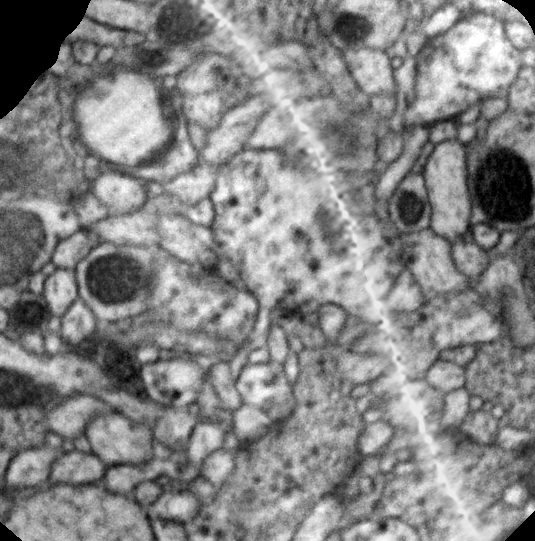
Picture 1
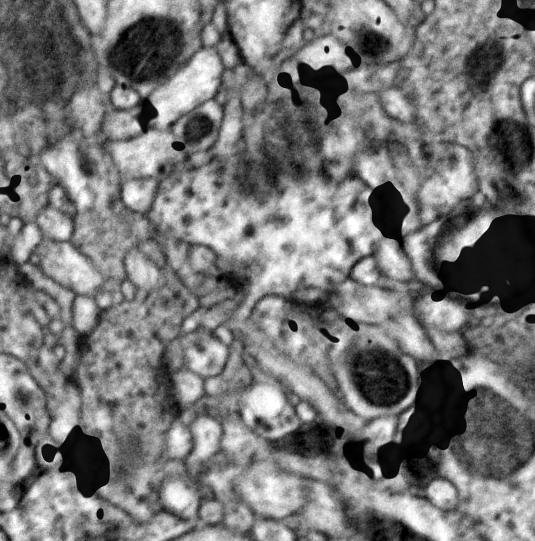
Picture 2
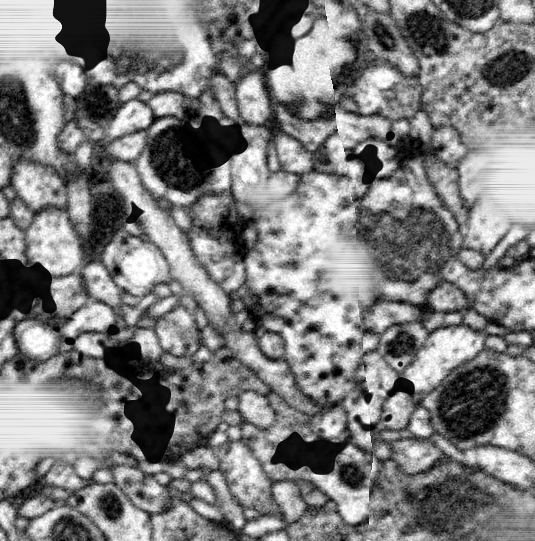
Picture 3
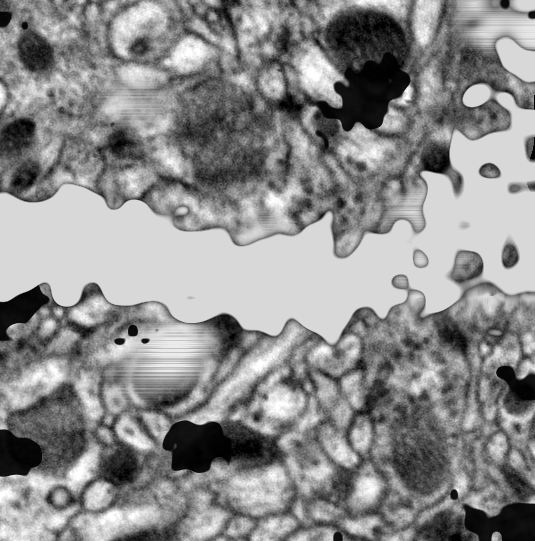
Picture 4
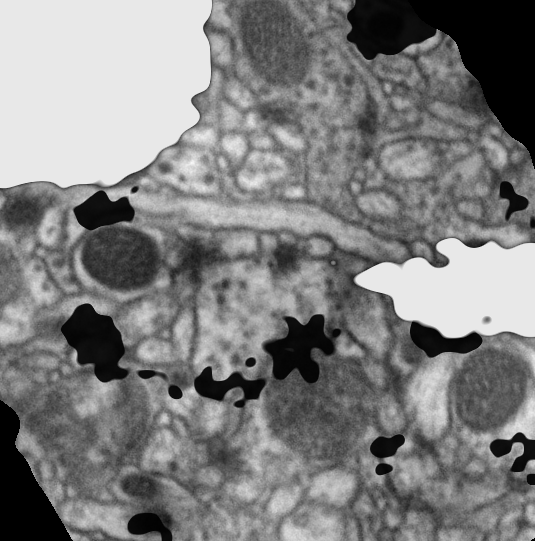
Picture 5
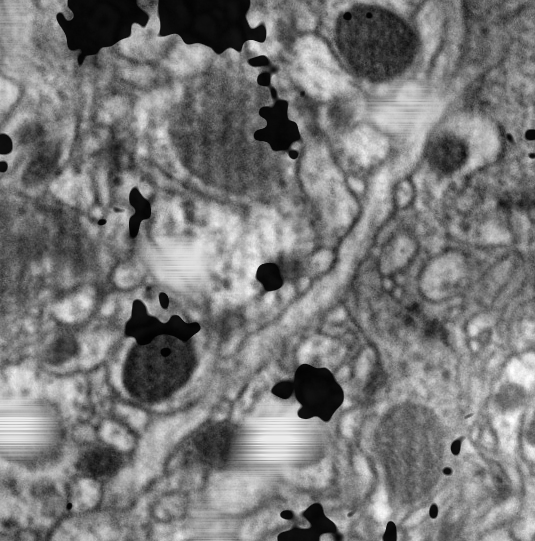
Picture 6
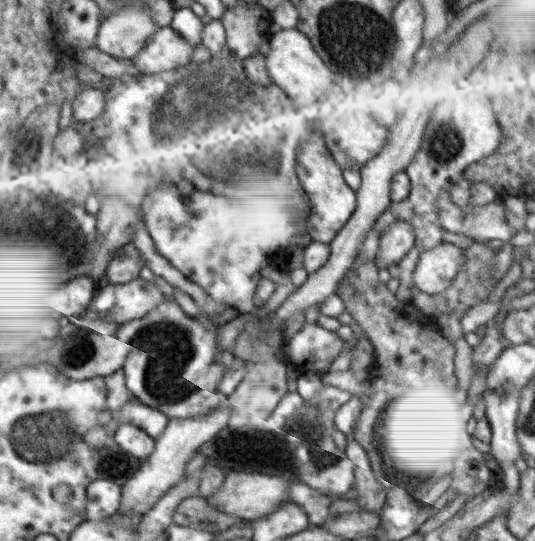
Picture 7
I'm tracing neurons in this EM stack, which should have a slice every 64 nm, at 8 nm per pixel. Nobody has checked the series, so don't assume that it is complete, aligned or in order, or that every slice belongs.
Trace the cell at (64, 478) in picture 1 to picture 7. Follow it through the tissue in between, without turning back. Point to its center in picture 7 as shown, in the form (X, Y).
(289, 519)

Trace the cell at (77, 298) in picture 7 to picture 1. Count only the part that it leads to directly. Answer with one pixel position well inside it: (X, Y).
(121, 194)

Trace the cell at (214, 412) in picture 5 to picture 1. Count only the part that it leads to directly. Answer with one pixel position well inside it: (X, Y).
(276, 130)

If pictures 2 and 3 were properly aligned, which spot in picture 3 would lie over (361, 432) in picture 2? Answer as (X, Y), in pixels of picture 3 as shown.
(121, 168)

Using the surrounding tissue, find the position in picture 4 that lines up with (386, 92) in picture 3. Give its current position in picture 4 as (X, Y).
(77, 174)

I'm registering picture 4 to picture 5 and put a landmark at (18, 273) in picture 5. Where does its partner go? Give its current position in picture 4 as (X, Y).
(76, 417)

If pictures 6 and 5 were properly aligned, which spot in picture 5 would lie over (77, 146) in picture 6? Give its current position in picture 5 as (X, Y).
(187, 484)

